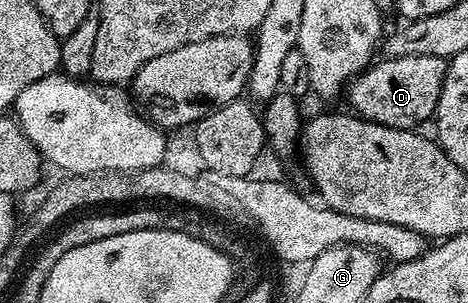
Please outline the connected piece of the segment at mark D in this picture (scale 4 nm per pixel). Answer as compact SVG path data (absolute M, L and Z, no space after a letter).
M406 55L405 57L380 58L361 75L351 80L345 91L345 99L351 102L354 114L393 129L406 131L418 128L435 114L435 101L441 97L441 85L445 81L448 60L441 57Z

